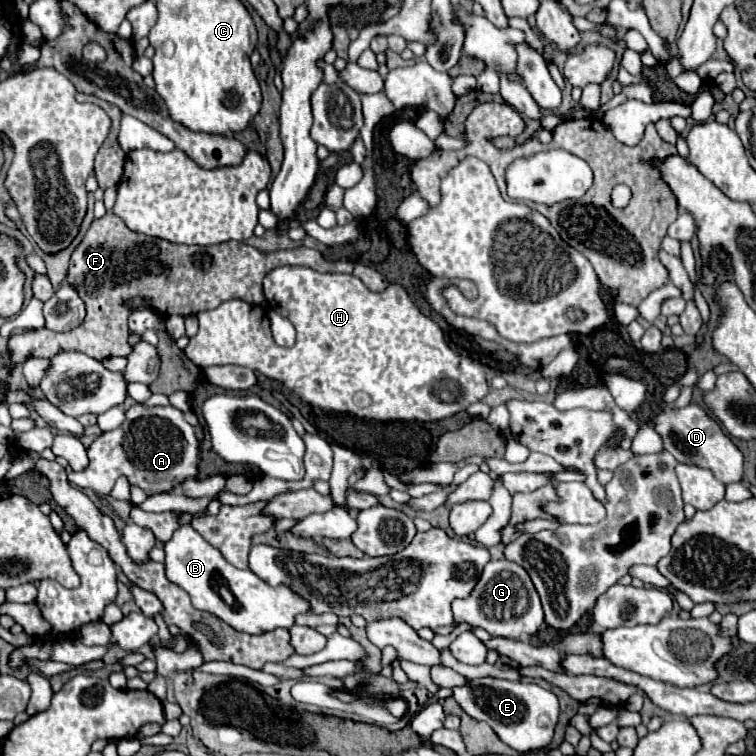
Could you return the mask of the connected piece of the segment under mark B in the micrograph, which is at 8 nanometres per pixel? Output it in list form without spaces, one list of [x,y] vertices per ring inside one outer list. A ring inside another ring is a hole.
[[[188,513],[180,515],[180,525],[182,527],[178,527],[174,531],[172,539],[164,545],[166,577],[172,583],[180,585],[192,597],[192,605],[196,609],[208,611],[208,613],[216,615],[218,619],[222,619],[224,623],[228,623],[230,627],[234,627],[236,631],[252,633],[252,635],[260,635],[260,633],[272,631],[276,627],[290,629],[294,625],[294,615],[306,613],[310,609],[308,603],[302,597],[298,597],[296,593],[292,593],[286,585],[270,587],[260,577],[256,577],[250,569],[242,571],[242,569],[236,569],[234,565],[230,565],[216,547],[212,547],[198,531],[194,531],[190,527]],[[224,587],[232,593],[234,605],[228,605],[224,601],[224,597],[220,595],[220,589],[224,589]]]

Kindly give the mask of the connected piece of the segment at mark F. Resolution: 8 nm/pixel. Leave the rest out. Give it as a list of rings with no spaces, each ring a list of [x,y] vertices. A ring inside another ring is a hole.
[[[118,185],[104,191],[104,205],[108,213],[96,219],[86,239],[74,249],[66,281],[78,291],[86,303],[86,319],[80,327],[68,333],[52,333],[48,329],[26,331],[8,339],[8,353],[12,367],[24,363],[28,357],[54,357],[60,351],[82,351],[98,361],[120,355],[128,357],[132,347],[128,345],[128,315],[134,307],[128,303],[136,297],[148,301],[162,315],[178,313],[198,315],[200,311],[214,309],[222,301],[242,299],[252,305],[266,305],[262,297],[262,279],[268,271],[280,265],[310,267],[320,273],[350,273],[356,275],[370,291],[384,291],[388,281],[376,269],[350,261],[326,261],[320,251],[298,247],[290,251],[262,253],[240,241],[224,241],[222,245],[172,245],[164,239],[150,239],[142,233],[134,233],[120,217],[114,217],[112,207],[116,201]]]

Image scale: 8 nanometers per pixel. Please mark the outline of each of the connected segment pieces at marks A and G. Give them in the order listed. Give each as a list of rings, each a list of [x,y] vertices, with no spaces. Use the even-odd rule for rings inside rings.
[[[134,403],[126,411],[120,427],[102,433],[88,447],[90,465],[80,473],[70,473],[68,479],[76,487],[88,487],[98,495],[108,495],[118,477],[126,477],[130,485],[144,489],[148,495],[168,493],[186,479],[198,479],[198,437],[194,427],[184,419],[184,413],[172,405],[146,407]]]
[[[506,559],[488,561],[470,597],[454,601],[452,613],[454,613],[454,625],[466,623],[470,627],[482,627],[490,635],[498,635],[506,639],[524,639],[524,637],[528,639],[544,623],[540,597],[528,573],[520,565],[510,563]]]

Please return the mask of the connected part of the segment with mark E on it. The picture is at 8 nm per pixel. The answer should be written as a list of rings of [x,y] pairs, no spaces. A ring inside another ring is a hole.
[[[480,677],[466,681],[466,685],[460,685],[458,689],[452,689],[452,697],[464,713],[476,721],[486,721],[506,745],[520,753],[540,751],[548,747],[554,735],[558,721],[558,699],[552,691],[542,689],[536,683]]]

